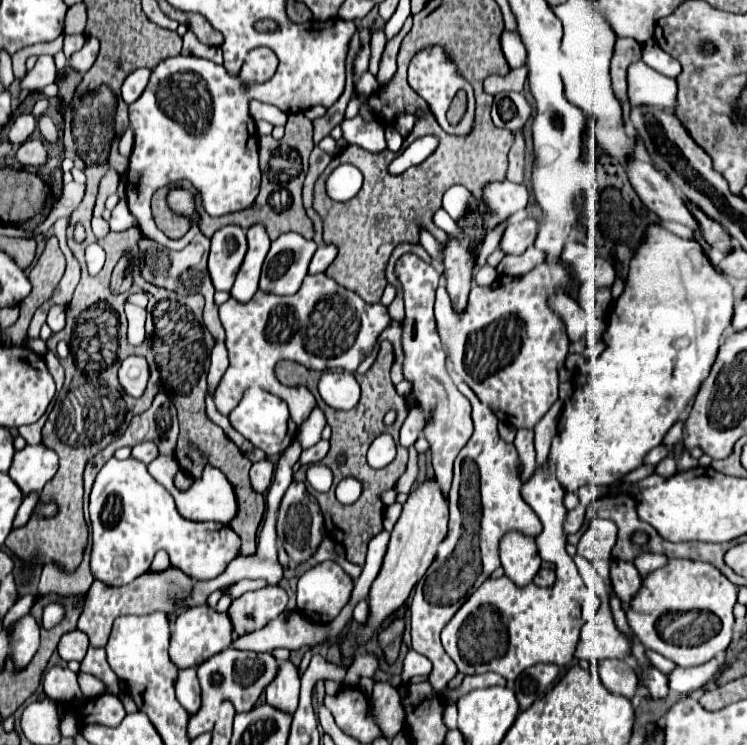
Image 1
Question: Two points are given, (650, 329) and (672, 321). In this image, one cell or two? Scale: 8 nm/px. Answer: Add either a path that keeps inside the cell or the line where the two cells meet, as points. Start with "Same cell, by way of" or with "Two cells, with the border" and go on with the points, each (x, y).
Same cell, by way of (661, 323)

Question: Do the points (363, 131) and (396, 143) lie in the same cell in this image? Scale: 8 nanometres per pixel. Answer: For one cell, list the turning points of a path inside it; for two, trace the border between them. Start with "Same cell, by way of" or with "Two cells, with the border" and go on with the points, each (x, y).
Two cells, with the border (385, 124), (384, 133), (388, 150)

